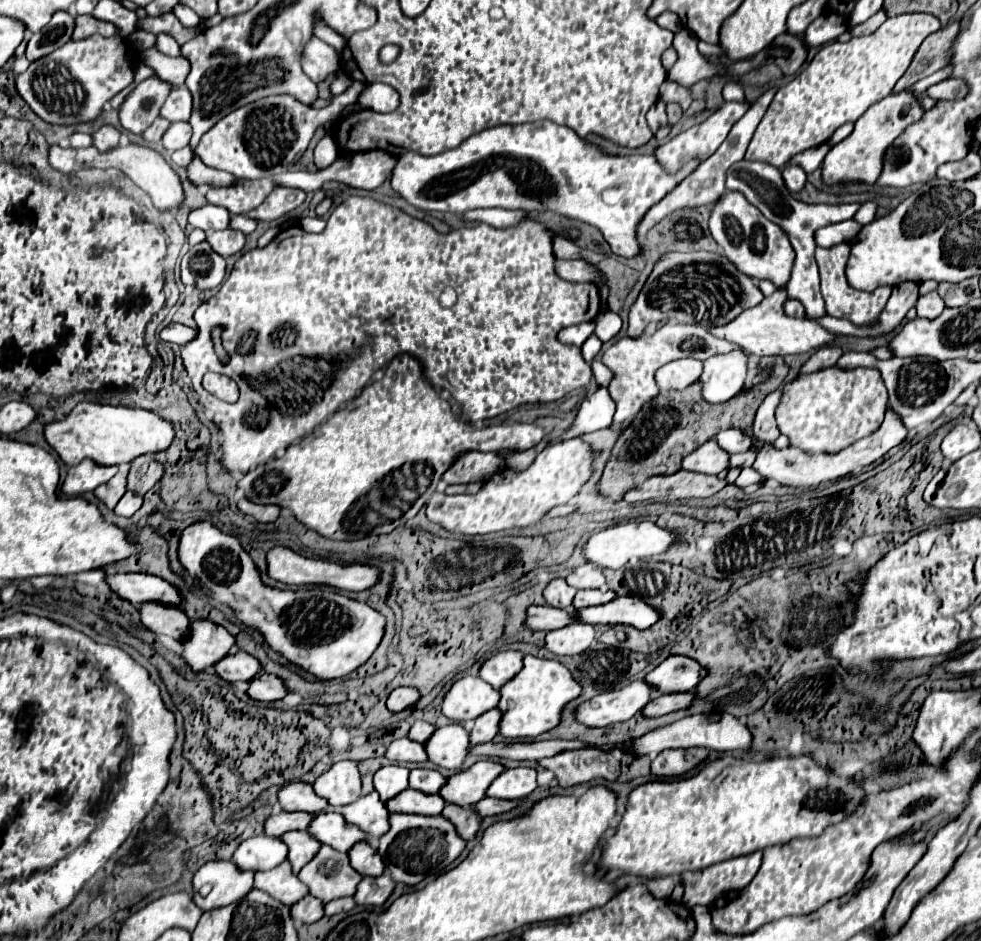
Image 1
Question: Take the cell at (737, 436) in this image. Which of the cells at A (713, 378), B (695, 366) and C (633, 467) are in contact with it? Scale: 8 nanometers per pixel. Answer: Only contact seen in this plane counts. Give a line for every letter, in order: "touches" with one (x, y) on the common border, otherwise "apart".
A: apart
B: apart
C: touches (726, 429)

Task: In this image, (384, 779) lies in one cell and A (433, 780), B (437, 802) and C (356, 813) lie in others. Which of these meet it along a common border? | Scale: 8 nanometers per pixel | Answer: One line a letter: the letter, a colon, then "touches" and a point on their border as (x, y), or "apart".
A: touches (408, 779)
B: touches (397, 793)
C: touches (379, 796)

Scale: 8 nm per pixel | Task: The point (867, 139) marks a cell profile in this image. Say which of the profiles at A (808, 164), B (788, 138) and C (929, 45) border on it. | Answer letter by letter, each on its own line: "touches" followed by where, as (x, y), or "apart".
A: touches (825, 155)
B: touches (871, 105)
C: touches (900, 90)

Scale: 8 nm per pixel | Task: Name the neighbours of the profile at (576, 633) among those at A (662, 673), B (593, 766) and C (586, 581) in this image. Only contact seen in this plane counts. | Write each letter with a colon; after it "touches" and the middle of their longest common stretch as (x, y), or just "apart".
A: apart
B: apart
C: apart

